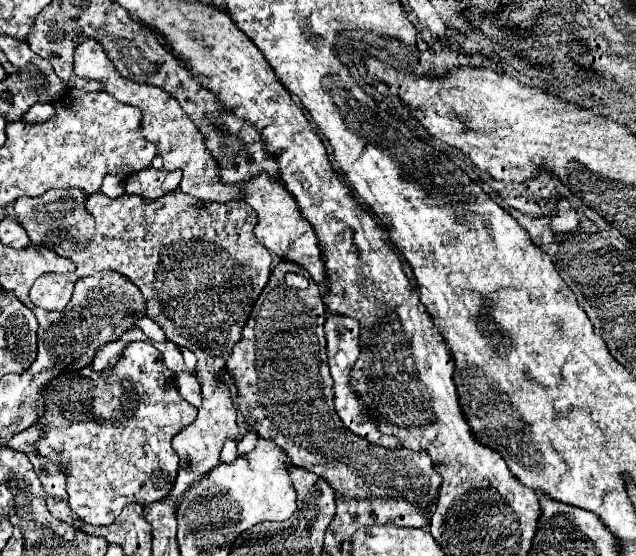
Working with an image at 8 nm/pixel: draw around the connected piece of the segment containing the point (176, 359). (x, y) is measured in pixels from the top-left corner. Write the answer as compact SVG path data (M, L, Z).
M152 342L152 344L154 344L156 348L159 348L159 351L163 356L163 362L169 370L175 374L186 370L184 360L182 360L182 354L178 354L178 350L176 350L176 346L174 346L172 342L162 342L162 344Z

